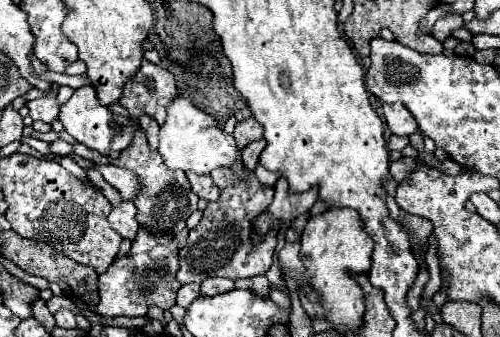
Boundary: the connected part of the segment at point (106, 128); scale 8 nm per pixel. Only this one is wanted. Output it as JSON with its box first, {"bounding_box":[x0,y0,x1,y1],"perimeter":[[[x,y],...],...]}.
{"bounding_box":[59,86,137,154],"perimeter":[[[83,86],[83,88],[75,90],[73,96],[61,106],[59,120],[63,122],[67,134],[71,134],[77,142],[85,144],[87,148],[97,150],[99,154],[109,154],[113,150],[119,150],[119,152],[125,150],[131,144],[133,134],[137,130],[137,126],[131,124],[129,118],[117,116],[109,108],[105,108],[105,106],[99,104],[97,92],[95,92],[93,86]]]}

